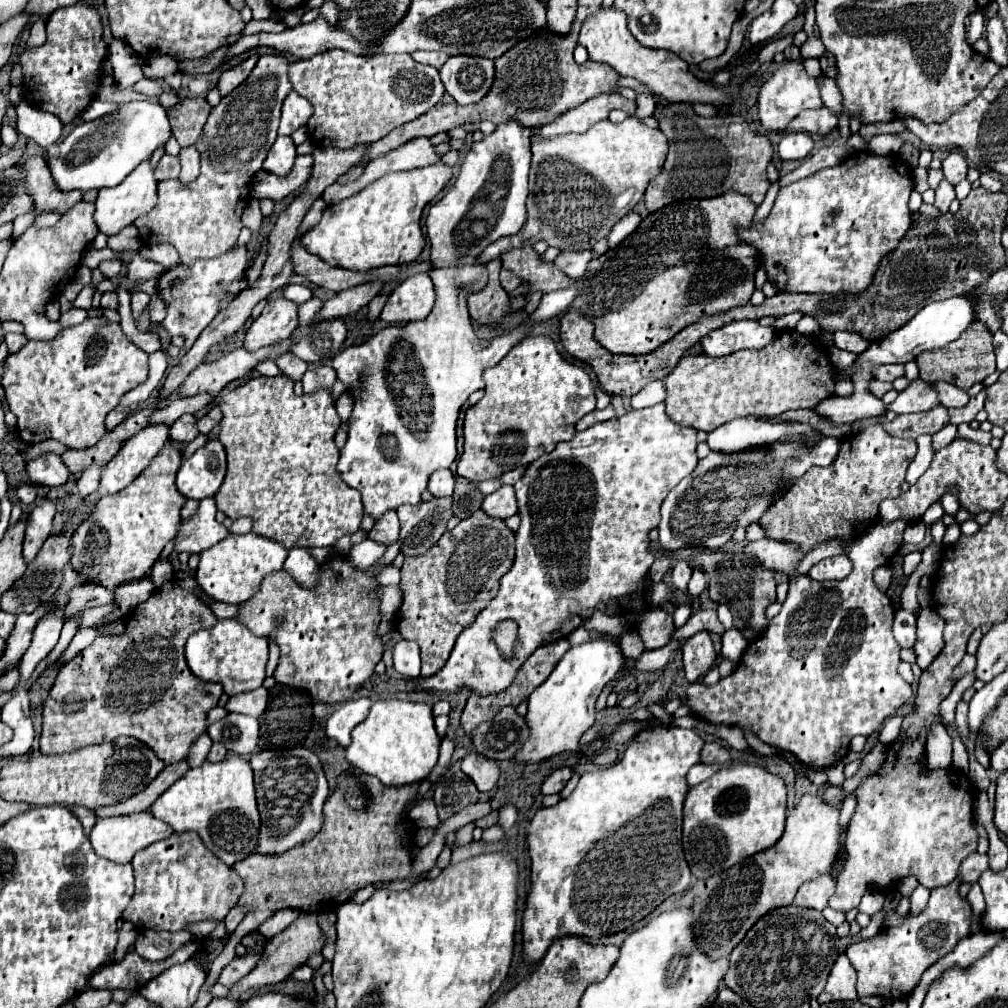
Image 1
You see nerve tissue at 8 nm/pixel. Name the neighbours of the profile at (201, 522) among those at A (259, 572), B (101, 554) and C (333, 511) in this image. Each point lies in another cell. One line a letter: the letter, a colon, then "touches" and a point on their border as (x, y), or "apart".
A: touches (215, 543)
B: touches (178, 530)
C: touches (215, 503)

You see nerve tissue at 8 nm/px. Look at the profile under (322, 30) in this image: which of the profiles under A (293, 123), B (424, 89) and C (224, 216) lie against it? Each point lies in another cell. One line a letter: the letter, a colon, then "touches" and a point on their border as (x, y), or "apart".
A: apart
B: touches (330, 48)
C: touches (285, 55)

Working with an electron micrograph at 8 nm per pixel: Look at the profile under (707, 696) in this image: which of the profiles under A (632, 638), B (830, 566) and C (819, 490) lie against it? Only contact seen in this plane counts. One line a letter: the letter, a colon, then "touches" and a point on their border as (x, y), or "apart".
A: apart
B: touches (834, 579)
C: touches (867, 529)

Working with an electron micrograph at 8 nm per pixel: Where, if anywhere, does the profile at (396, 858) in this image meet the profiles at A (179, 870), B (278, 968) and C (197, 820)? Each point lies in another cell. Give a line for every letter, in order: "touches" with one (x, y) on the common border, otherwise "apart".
A: touches (242, 881)
B: touches (309, 911)
C: touches (241, 859)

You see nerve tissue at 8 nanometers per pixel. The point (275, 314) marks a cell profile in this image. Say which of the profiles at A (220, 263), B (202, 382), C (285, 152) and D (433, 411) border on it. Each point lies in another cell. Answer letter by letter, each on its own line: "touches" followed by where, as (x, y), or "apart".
A: apart
B: touches (262, 347)
C: apart
D: apart

